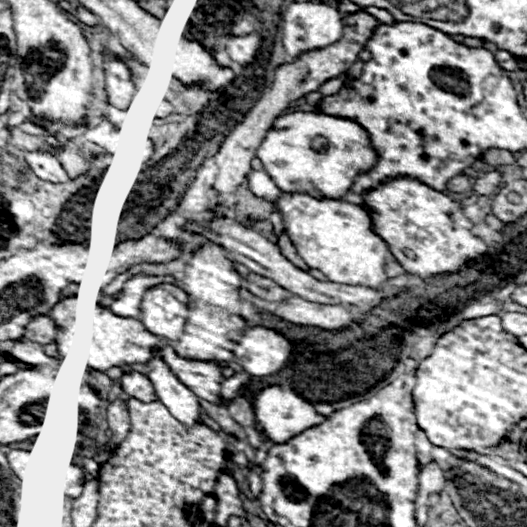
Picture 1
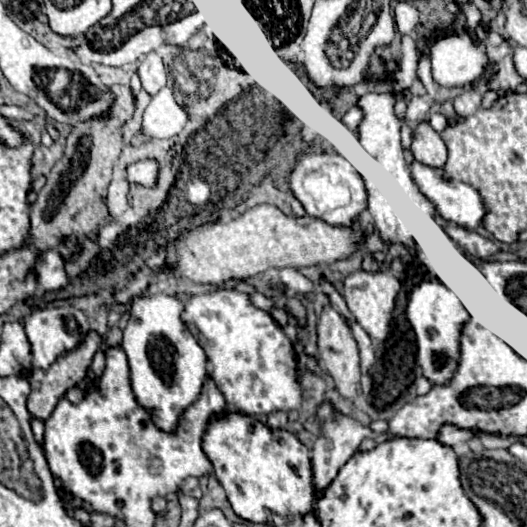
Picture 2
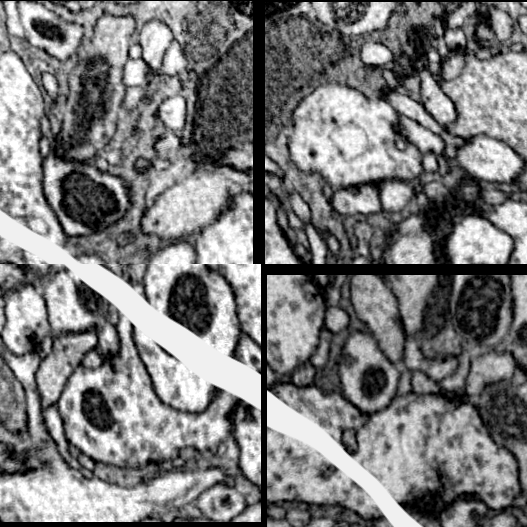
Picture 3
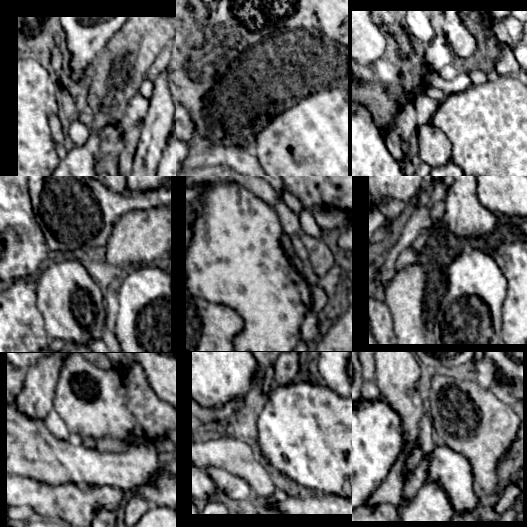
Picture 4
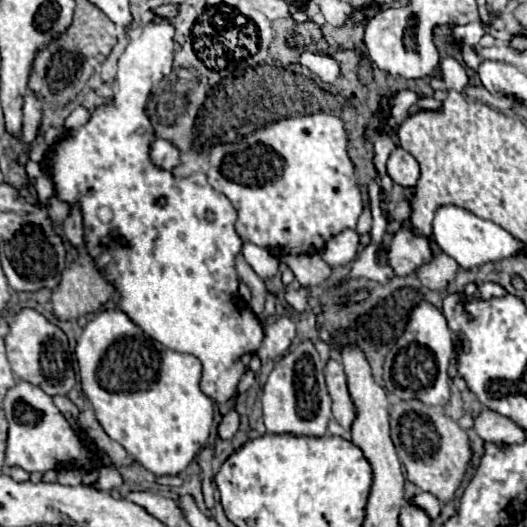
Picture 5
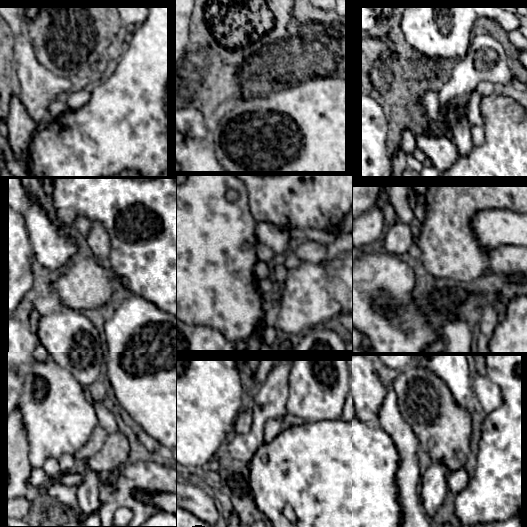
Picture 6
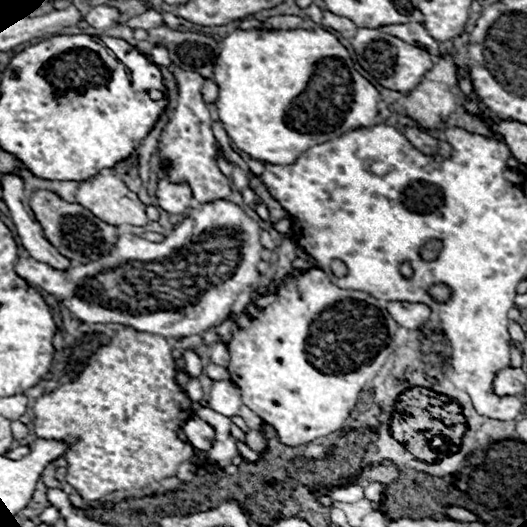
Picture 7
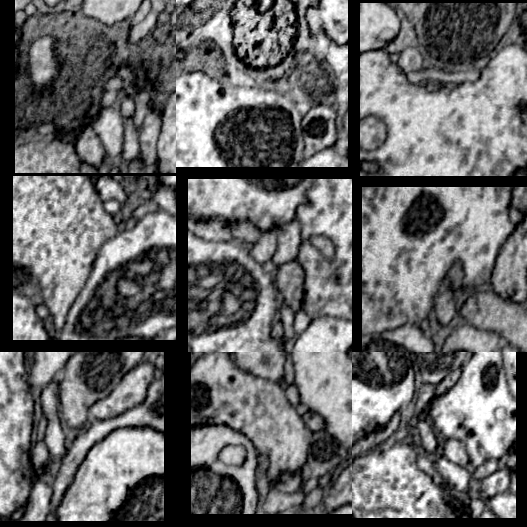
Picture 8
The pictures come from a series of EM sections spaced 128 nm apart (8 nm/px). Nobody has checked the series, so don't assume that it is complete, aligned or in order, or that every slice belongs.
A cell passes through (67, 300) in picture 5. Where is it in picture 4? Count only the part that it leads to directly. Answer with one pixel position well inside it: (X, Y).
(140, 237)

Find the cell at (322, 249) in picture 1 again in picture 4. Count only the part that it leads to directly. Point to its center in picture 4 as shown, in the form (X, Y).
(236, 258)

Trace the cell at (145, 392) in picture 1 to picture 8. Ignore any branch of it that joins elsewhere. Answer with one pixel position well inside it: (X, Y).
(89, 151)

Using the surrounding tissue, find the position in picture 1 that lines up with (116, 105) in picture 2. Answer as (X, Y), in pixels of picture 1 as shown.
(54, 93)

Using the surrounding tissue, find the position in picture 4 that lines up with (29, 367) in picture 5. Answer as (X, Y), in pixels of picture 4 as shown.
(63, 329)

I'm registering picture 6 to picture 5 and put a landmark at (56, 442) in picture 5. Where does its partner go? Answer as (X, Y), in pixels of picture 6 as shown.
(83, 420)

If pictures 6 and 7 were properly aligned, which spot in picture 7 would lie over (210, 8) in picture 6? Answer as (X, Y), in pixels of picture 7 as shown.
(464, 416)

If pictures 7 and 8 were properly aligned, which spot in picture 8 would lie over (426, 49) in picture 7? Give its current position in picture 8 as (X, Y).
(502, 346)

